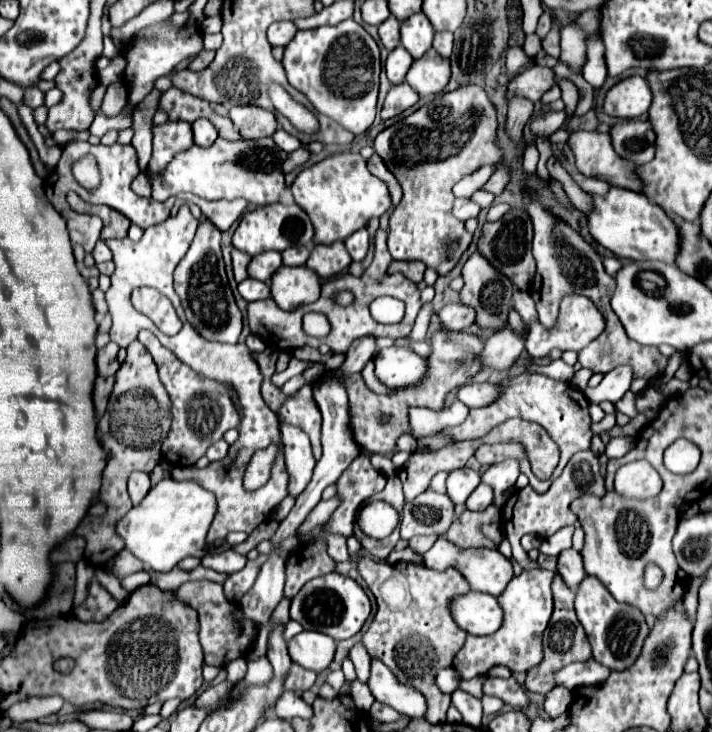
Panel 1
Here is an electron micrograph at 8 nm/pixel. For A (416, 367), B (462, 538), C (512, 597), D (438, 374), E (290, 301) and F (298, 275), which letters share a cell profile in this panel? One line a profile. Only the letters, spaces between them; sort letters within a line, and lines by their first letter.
A
B
C
D
E F

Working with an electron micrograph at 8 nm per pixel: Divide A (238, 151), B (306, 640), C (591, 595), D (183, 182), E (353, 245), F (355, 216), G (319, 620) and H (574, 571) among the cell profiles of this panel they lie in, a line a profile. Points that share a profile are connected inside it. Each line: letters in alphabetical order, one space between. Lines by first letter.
A D
B
C
E
F
G
H

